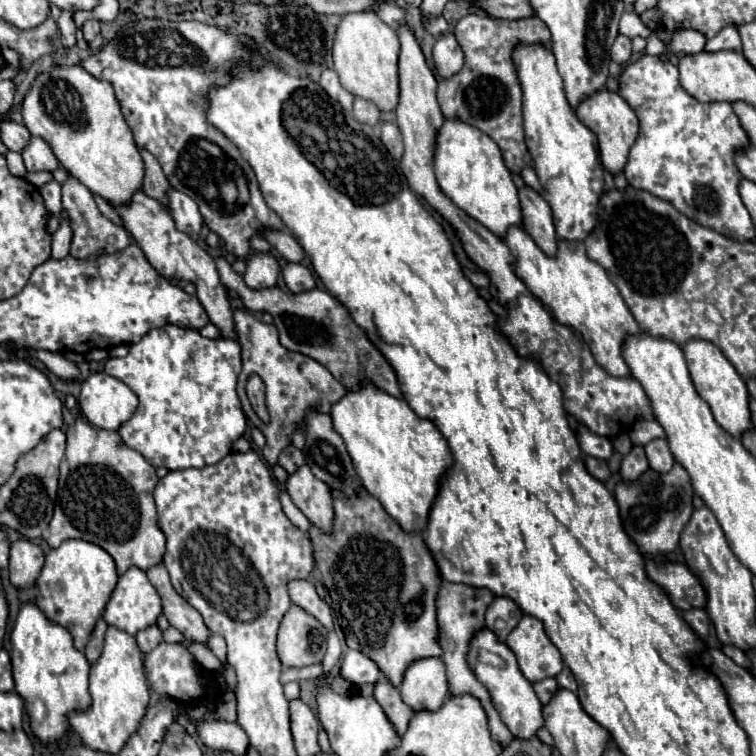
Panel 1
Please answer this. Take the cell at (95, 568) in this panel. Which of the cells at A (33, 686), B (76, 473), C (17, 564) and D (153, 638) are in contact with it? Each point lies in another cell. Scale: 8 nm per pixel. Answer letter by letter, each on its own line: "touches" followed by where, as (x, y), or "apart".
A: touches (59, 622)
B: touches (93, 544)
C: touches (41, 569)
D: apart

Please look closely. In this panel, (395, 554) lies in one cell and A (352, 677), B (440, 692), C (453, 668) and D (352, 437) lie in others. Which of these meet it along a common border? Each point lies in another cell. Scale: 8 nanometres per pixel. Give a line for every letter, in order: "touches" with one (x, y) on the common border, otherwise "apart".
A: touches (369, 658)
B: touches (413, 662)
C: touches (436, 621)
D: touches (390, 516)

